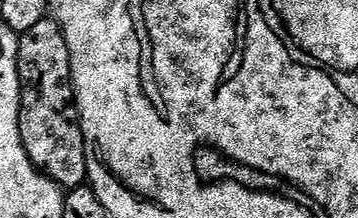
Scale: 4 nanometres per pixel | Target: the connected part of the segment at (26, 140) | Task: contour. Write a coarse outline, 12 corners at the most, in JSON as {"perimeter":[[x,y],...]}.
{"perimeter":[[54,18],[19,36],[19,133],[31,165],[84,187],[71,55]]}

